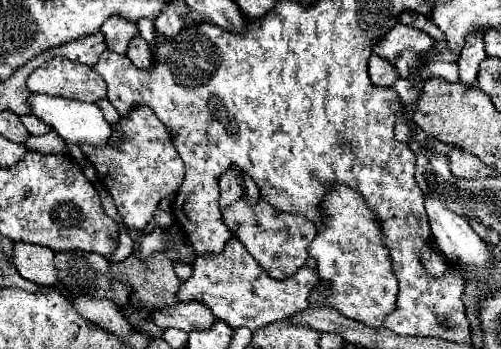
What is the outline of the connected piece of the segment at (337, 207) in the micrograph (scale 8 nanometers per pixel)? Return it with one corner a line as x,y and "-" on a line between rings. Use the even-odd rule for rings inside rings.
334,186
322,204
326,212
326,228
316,234
308,246
308,254
316,258
318,272
328,280
330,298
326,306
336,308
346,318
364,322
370,328
380,328
386,314
396,306
398,282
392,272
390,252
382,244
382,232
376,226
372,210
358,192
352,192
348,186

